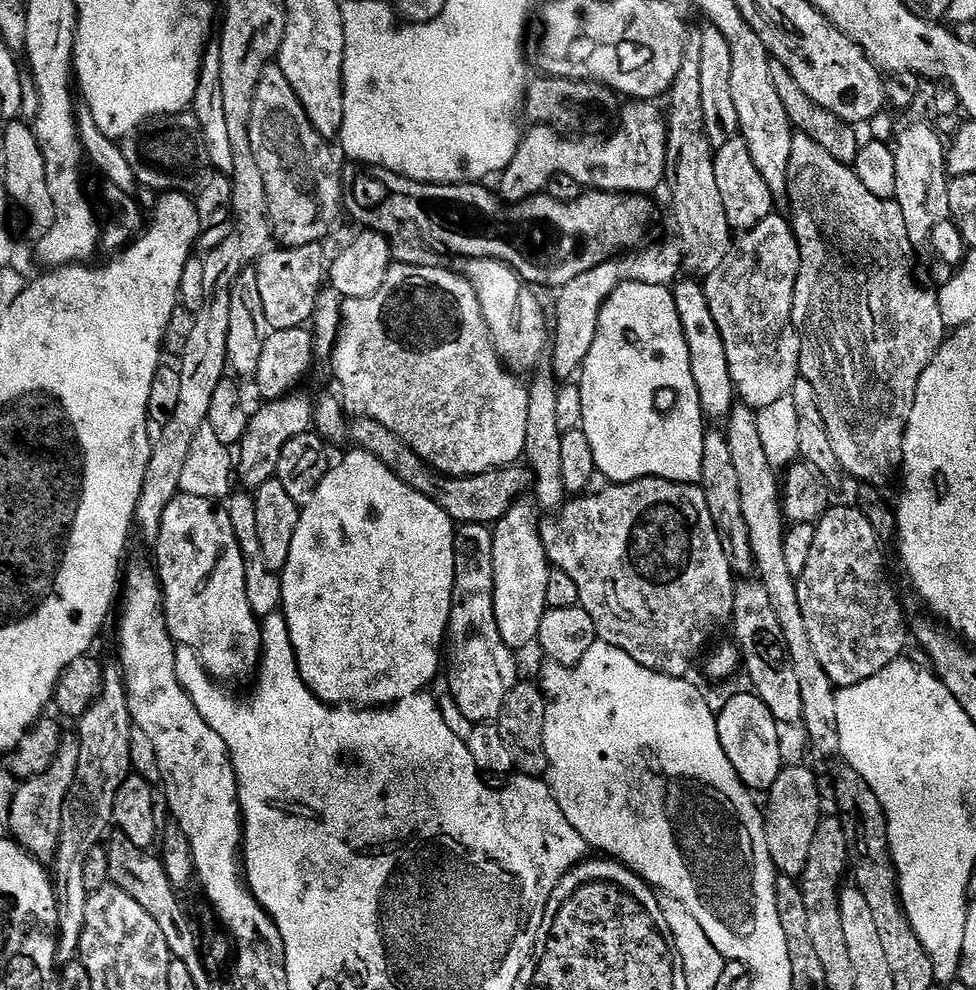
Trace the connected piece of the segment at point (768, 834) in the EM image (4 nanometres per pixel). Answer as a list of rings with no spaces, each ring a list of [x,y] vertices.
[[[781,768],[774,786],[766,793],[768,808],[763,813],[764,837],[769,847],[770,858],[777,873],[782,876],[799,878],[804,875],[806,862],[810,856],[810,842],[814,840],[814,830],[820,824],[820,788],[816,776],[808,768]]]

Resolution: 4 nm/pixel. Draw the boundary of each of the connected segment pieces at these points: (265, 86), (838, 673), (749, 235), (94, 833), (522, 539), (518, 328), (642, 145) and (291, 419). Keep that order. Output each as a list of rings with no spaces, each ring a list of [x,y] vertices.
[[[279,66],[264,68],[258,78],[248,129],[254,158],[258,158],[258,170],[262,170],[262,182],[266,182],[268,221],[272,223],[273,237],[286,248],[324,242],[328,231],[332,228],[332,223],[339,218],[340,212],[342,216],[344,199],[342,168],[341,165],[336,165],[337,153],[334,148],[332,153],[332,148],[328,145],[331,143],[320,136],[318,130],[314,130],[310,118],[306,118],[306,110],[302,102],[298,102],[298,94],[294,94],[294,86],[290,86],[290,81],[286,78],[286,74],[282,74]]]
[[[829,507],[816,524],[814,544],[810,549],[810,556],[806,561],[805,570],[796,577],[796,589],[798,590],[798,606],[802,606],[802,619],[806,622],[806,630],[810,633],[810,643],[814,645],[814,654],[818,654],[818,662],[822,662],[822,670],[832,679],[837,689],[849,688],[858,682],[866,682],[866,678],[874,678],[878,670],[890,666],[890,662],[901,659],[905,655],[904,647],[910,644],[910,624],[904,621],[904,608],[896,601],[896,592],[884,573],[884,552],[880,549],[881,537],[877,536],[874,526],[870,526],[868,516],[859,507],[832,508]]]
[[[779,214],[768,216],[758,226],[749,228],[747,232],[737,235],[729,248],[723,262],[703,281],[706,302],[710,302],[710,314],[714,314],[714,322],[718,322],[718,330],[722,333],[722,342],[726,342],[726,362],[730,362],[730,378],[736,387],[737,397],[753,410],[759,410],[778,402],[778,398],[789,395],[800,376],[800,334],[792,321],[792,303],[794,302],[794,286],[800,273],[800,244],[796,241],[796,233],[791,223]]]
[[[105,667],[102,690],[96,701],[84,711],[83,716],[79,717],[78,724],[80,724],[78,770],[74,774],[74,782],[62,806],[60,845],[54,861],[56,905],[60,915],[56,962],[60,966],[77,959],[80,950],[82,926],[86,922],[86,902],[90,895],[86,890],[86,881],[82,878],[86,867],[86,854],[101,847],[102,841],[109,835],[108,827],[111,829],[114,824],[112,815],[118,786],[122,786],[122,782],[133,771],[134,725],[132,715],[128,712],[128,691],[124,689],[124,674],[119,667]]]
[[[517,502],[512,505],[492,528],[492,541],[494,542],[494,618],[498,622],[498,634],[502,634],[502,642],[513,650],[524,648],[528,643],[535,641],[540,632],[542,618],[549,606],[546,602],[546,578],[550,571],[548,555],[540,537],[538,519],[532,513],[531,503]]]
[[[464,260],[462,266],[462,275],[465,280],[468,280],[470,282],[470,286],[474,286],[474,294],[478,294],[478,302],[482,306],[482,314],[484,315],[484,321],[486,322],[486,326],[488,327],[488,332],[490,335],[492,335],[492,344],[496,348],[496,353],[499,354],[501,361],[509,369],[517,370],[516,368],[528,368],[531,366],[532,363],[535,362],[536,356],[539,354],[542,344],[546,342],[546,336],[544,340],[544,312],[542,309],[540,309],[540,304],[538,301],[536,301],[536,296],[531,287],[529,287],[528,284],[524,283],[524,281],[521,280],[520,276],[514,271],[513,268],[510,266],[506,266],[502,262],[498,262],[497,260]]]
[[[633,99],[631,102],[625,103],[626,106],[619,113],[620,116],[620,125],[616,128],[616,133],[613,134],[612,137],[609,138],[608,141],[603,144],[600,140],[580,140],[584,138],[573,138],[568,134],[561,134],[557,129],[548,127],[547,124],[540,124],[530,128],[530,132],[525,131],[523,133],[522,139],[520,141],[520,145],[518,146],[518,150],[514,154],[514,158],[510,162],[510,166],[506,166],[503,172],[499,173],[498,181],[500,180],[500,192],[498,188],[498,196],[500,196],[504,200],[509,200],[509,205],[515,206],[526,198],[530,198],[531,196],[535,196],[537,194],[543,193],[545,189],[547,189],[548,183],[552,180],[554,176],[569,176],[570,178],[574,178],[574,182],[578,182],[581,186],[581,189],[584,190],[595,190],[598,192],[630,192],[633,194],[652,194],[652,191],[655,190],[656,187],[663,185],[666,180],[666,173],[668,170],[668,121],[666,119],[665,113],[662,111],[661,105],[659,103],[650,101],[650,100],[635,100]]]
[[[293,390],[278,400],[261,403],[257,412],[253,411],[248,418],[246,434],[238,445],[238,459],[234,464],[234,472],[245,489],[255,490],[276,475],[279,454],[282,448],[295,435],[309,431],[314,424],[314,400],[301,390]]]

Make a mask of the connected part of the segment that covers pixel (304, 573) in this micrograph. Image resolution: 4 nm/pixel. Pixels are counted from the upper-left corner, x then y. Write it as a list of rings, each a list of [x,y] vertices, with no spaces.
[[[351,450],[344,456],[344,460],[340,460],[329,467],[322,482],[318,482],[318,488],[314,490],[314,494],[310,498],[310,502],[302,505],[300,517],[298,518],[298,526],[294,530],[294,542],[290,542],[290,558],[286,558],[286,566],[280,576],[280,585],[282,586],[282,598],[284,603],[282,611],[286,622],[288,623],[288,633],[290,634],[290,642],[296,651],[296,665],[300,671],[302,682],[306,682],[308,689],[313,692],[324,704],[333,706],[348,705],[348,706],[394,706],[402,698],[413,696],[419,692],[425,691],[429,686],[428,683],[435,678],[436,675],[441,675],[442,672],[442,649],[446,644],[446,633],[448,623],[450,622],[450,610],[452,609],[452,595],[454,594],[454,538],[456,537],[456,528],[454,521],[445,514],[439,506],[434,502],[430,502],[430,498],[426,498],[422,494],[418,494],[418,490],[414,490],[410,486],[406,486],[406,482],[402,482],[392,473],[386,465],[378,458],[374,458],[374,454],[363,450]]]

